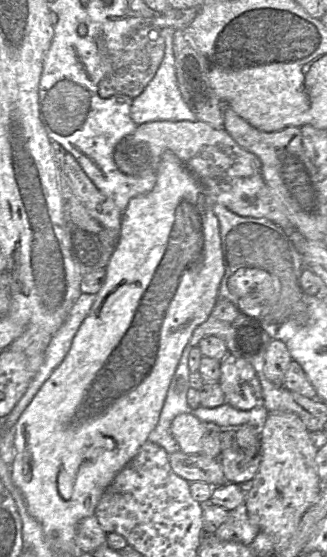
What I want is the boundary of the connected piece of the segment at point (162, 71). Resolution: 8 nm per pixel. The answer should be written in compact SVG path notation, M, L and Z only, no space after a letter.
M169 27L165 28L162 30L162 36L165 39L165 52L162 62L153 79L144 91L133 99L131 104L130 116L137 126L152 121L197 121L193 112L183 100L178 87L173 50L174 30Z

